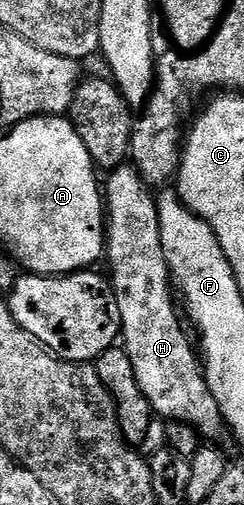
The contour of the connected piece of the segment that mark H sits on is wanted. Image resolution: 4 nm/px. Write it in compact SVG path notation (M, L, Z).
M135 166L115 167L107 179L108 184L105 182L102 187L102 202L106 208L106 264L108 263L109 269L112 270L110 282L120 310L122 346L130 357L130 363L134 365L138 385L146 393L153 412L159 418L161 415L161 420L185 423L193 427L205 440L219 440L216 438L226 431L224 418L218 409L218 401L214 401L214 393L210 393L201 356L193 340L192 343L188 340L188 335L176 316L176 303L172 300L174 284L168 274L168 262L162 253L157 196Z

